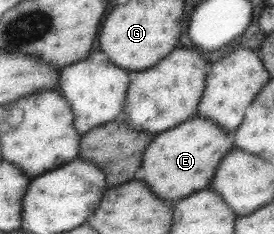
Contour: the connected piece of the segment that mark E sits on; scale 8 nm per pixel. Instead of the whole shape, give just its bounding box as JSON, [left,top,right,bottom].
[139,116,235,200]

